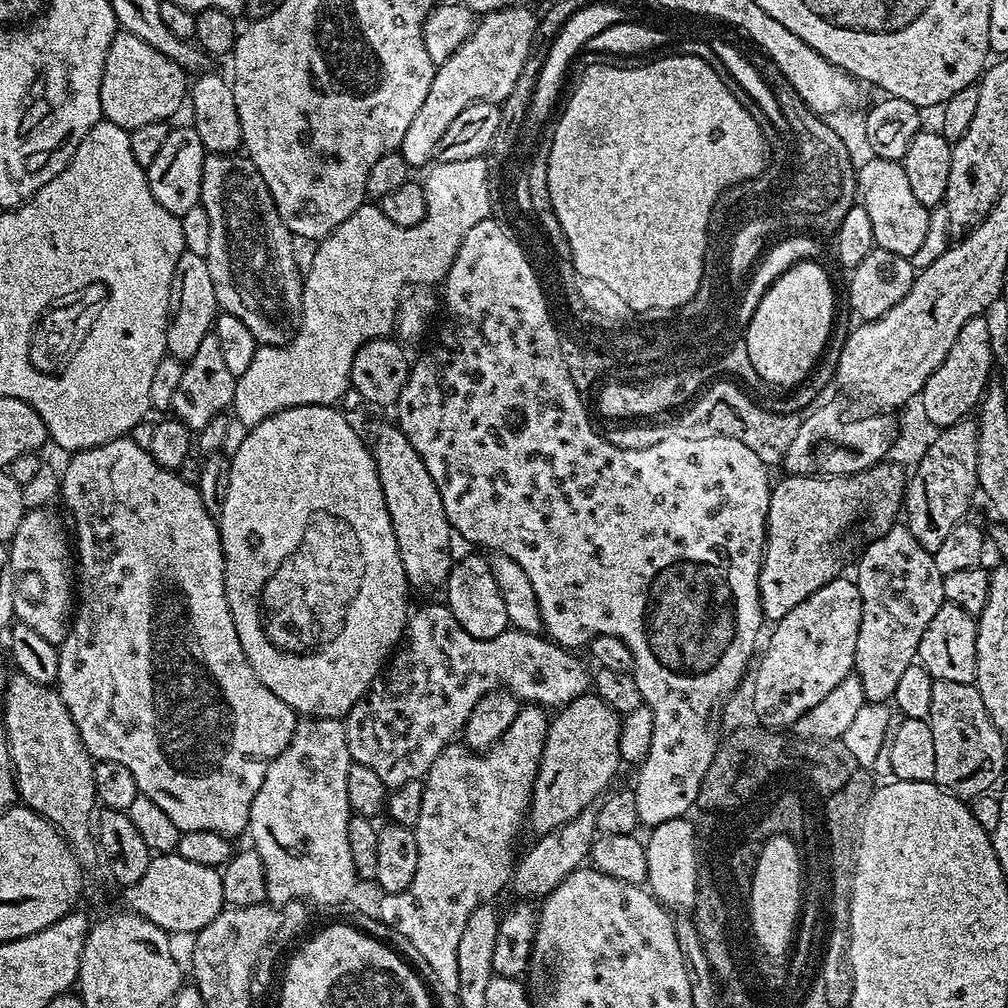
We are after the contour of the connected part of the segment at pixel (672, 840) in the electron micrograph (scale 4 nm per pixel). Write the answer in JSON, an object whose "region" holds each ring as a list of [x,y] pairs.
{"region":[[[681,818],[662,822],[656,828],[651,829],[646,836],[646,864],[648,870],[648,879],[646,887],[665,908],[675,910],[675,908],[684,908],[680,910],[690,910],[696,901],[696,883],[702,871],[700,860],[696,857],[696,844],[698,845],[697,825],[691,824],[691,819]]]}

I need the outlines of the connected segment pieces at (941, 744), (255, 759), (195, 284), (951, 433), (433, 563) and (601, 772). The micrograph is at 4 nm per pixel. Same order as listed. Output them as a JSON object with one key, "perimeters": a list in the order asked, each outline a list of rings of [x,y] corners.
{"perimeters":[[[[933,680],[927,722],[934,734],[935,783],[965,802],[991,793],[1004,772],[1006,736],[994,726],[976,685]]],[[[132,438],[111,440],[81,452],[73,452],[67,459],[68,465],[63,465],[60,478],[60,500],[62,504],[68,507],[68,512],[72,515],[73,525],[71,524],[71,527],[74,529],[74,560],[78,565],[78,599],[74,604],[74,615],[72,626],[68,630],[68,637],[65,638],[63,644],[59,645],[60,661],[58,662],[55,687],[60,693],[62,702],[66,702],[66,710],[70,710],[70,718],[74,718],[74,726],[78,726],[78,734],[82,738],[86,750],[92,756],[93,761],[109,760],[110,762],[122,762],[122,766],[128,767],[130,774],[134,774],[134,782],[138,782],[140,795],[150,798],[150,802],[157,804],[170,817],[170,822],[174,822],[174,826],[180,828],[181,833],[188,831],[214,831],[227,838],[235,838],[234,836],[240,835],[243,837],[248,831],[250,806],[254,802],[254,794],[258,794],[258,786],[262,786],[262,778],[266,778],[266,770],[270,766],[270,762],[274,762],[274,758],[278,758],[278,754],[282,754],[282,750],[286,750],[286,746],[294,734],[294,726],[298,716],[297,713],[292,711],[290,706],[286,706],[286,702],[282,702],[282,698],[278,698],[278,694],[271,692],[262,683],[258,678],[258,674],[254,674],[254,670],[242,650],[242,642],[238,642],[238,630],[234,626],[234,618],[230,614],[230,606],[226,598],[224,551],[220,545],[220,529],[217,521],[206,510],[206,506],[202,506],[202,498],[200,497],[200,490],[197,485],[186,483],[183,475],[177,474],[173,469],[158,466],[158,462],[154,462],[154,458],[148,452],[147,447],[143,443],[135,444]]],[[[185,250],[178,258],[178,266],[174,266],[172,302],[166,330],[167,355],[178,358],[181,362],[194,358],[202,338],[206,338],[213,331],[217,315],[214,282],[210,278],[207,259]]],[[[965,418],[957,424],[940,430],[934,444],[926,450],[906,484],[903,515],[908,515],[906,527],[927,552],[933,553],[942,546],[956,524],[965,519],[972,504],[972,491],[977,491],[978,426],[975,419]]],[[[392,422],[377,426],[372,440],[370,436],[370,451],[378,470],[382,494],[386,498],[386,510],[390,510],[402,570],[406,570],[409,585],[413,589],[447,585],[454,563],[454,533],[446,518],[446,510],[442,510],[442,494],[438,494],[434,478],[430,478],[426,462],[418,458],[418,450],[410,446],[406,434],[402,434],[402,430]]],[[[585,694],[574,698],[551,717],[546,734],[546,742],[542,750],[542,758],[538,766],[538,774],[534,778],[532,791],[532,807],[528,810],[527,823],[532,824],[533,833],[543,834],[573,820],[582,810],[593,807],[605,795],[608,783],[622,768],[620,751],[618,750],[618,734],[620,733],[621,715],[615,712],[602,698],[594,694]]]]}

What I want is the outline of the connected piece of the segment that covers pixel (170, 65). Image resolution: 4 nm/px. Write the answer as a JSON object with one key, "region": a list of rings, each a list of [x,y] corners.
{"region":[[[117,31],[102,70],[100,111],[103,119],[129,130],[146,126],[146,122],[171,121],[171,116],[183,104],[185,107],[190,92],[189,77],[184,76],[187,76],[185,69],[166,58],[166,54],[154,50],[154,46],[142,42],[142,38],[134,38],[134,34]]]}

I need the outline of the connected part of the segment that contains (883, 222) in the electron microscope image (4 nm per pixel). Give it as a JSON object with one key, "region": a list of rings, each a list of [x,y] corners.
{"region":[[[868,158],[864,165],[859,165],[856,186],[859,203],[870,216],[875,247],[911,258],[925,241],[929,209],[914,198],[914,190],[910,190],[903,163],[899,160]]]}

